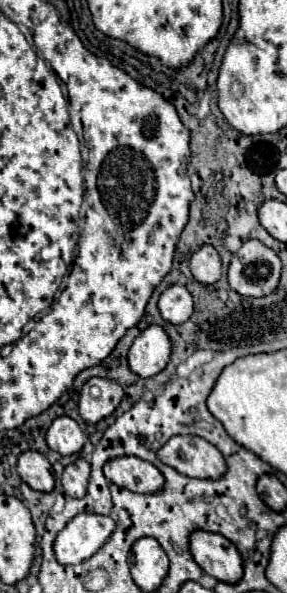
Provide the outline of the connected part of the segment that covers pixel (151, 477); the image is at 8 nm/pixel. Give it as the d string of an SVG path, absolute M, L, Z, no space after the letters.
M123 456L109 460L103 468L105 478L119 488L141 492L141 494L155 494L163 488L165 478L163 474L149 462L135 458L135 456Z

